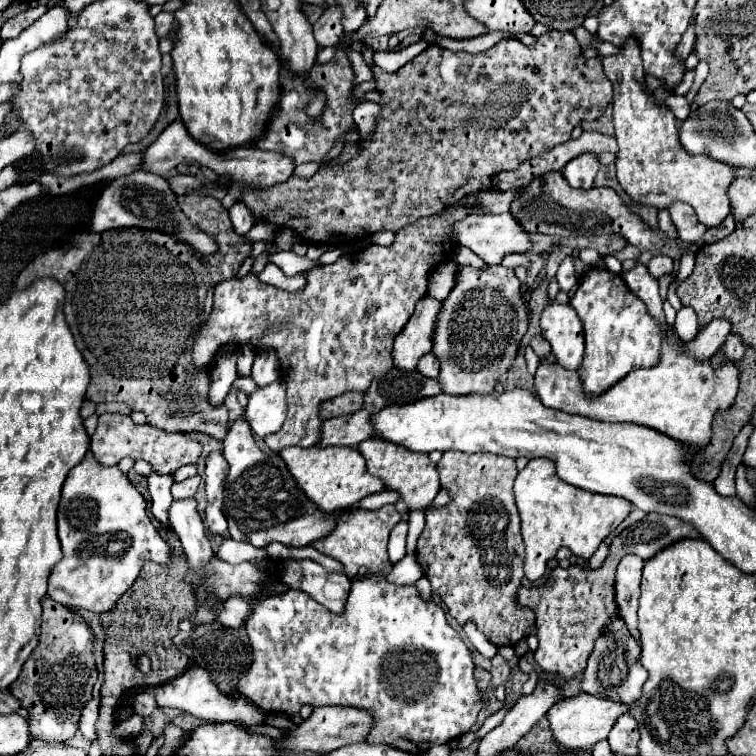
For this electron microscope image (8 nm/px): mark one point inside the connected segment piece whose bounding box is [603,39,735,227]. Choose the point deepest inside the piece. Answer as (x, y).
(652, 166)

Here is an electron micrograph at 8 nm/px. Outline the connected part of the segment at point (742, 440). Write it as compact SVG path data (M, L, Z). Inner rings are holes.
M745 425L739 435L735 437L735 443L731 447L731 451L727 453L725 461L723 461L723 467L721 467L721 473L719 477L715 479L715 491L719 491L719 495L725 495L725 497L735 497L735 471L737 471L737 465L739 465L739 459L741 455L745 453L745 443L747 443L747 437L751 435L753 431L753 425Z

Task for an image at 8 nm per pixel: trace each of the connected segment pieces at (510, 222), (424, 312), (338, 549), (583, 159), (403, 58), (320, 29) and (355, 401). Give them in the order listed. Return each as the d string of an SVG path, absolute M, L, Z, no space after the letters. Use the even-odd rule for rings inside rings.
M511 213L501 215L469 215L469 219L463 219L453 227L453 233L457 235L457 243L469 247L473 253L477 253L487 265L501 265L505 255L511 253L527 253L531 249L531 239L525 233L525 229L513 219Z
M423 297L421 301L417 301L415 313L411 315L401 335L397 335L395 339L395 367L411 371L417 367L419 359L433 349L433 335L441 305L443 301L435 297Z
M385 505L377 511L365 511L365 509L353 509L353 511L347 511L339 517L339 523L335 527L335 531L321 539L321 541L315 541L313 547L323 553L323 555L329 555L333 557L335 561L343 563L345 567L345 575L349 579L353 579L357 575L357 569L363 565L367 567L369 571L379 571L383 569L385 565L389 565L389 555L387 555L387 541L389 541L389 533L391 529L401 521L401 515L397 513L395 505Z
M585 153L585 155L579 155L577 159L569 161L563 169L563 177L567 179L567 183L571 187L577 187L577 189L591 189L593 187L593 179L597 175L597 169L599 169L599 161L593 153Z
M421 39L409 47L397 49L397 51L379 51L373 53L373 63L385 71L397 71L399 67L403 67L407 61L411 61L413 57L417 57L421 51L425 51L431 43Z
M329 7L313 25L313 35L315 41L323 47L337 45L337 41L343 37L343 27L341 27L341 11L337 7Z
M349 393L349 395L339 395L337 399L331 399L331 401L325 401L323 407L321 407L321 415L325 419L329 417L339 417L339 415L349 415L349 413L355 413L361 409L361 403L363 403L363 393Z

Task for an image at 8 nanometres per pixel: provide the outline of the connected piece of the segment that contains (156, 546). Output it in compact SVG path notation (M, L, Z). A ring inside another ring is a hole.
M91 451L63 483L57 523L63 559L49 575L49 597L65 607L105 613L135 583L147 561L171 563L169 545L153 527L143 495L117 465L103 467Z

